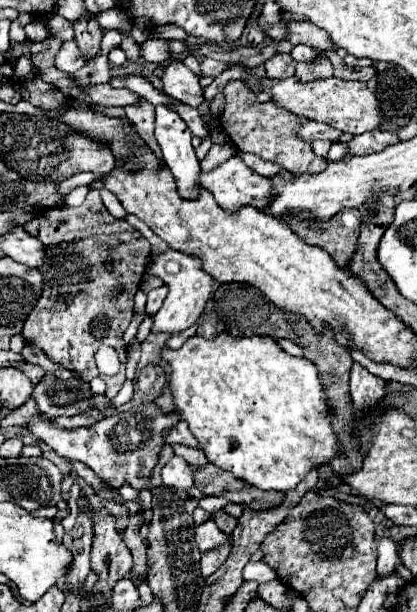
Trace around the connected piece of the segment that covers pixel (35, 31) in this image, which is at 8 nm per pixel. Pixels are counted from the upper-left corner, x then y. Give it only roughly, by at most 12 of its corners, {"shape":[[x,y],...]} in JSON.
{"shape":[[42,22],[24,26],[32,42],[42,42],[50,36]]}

